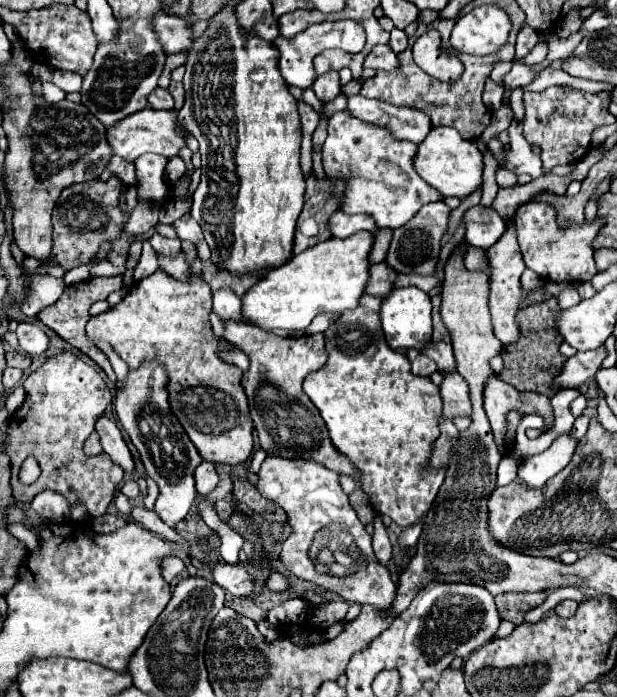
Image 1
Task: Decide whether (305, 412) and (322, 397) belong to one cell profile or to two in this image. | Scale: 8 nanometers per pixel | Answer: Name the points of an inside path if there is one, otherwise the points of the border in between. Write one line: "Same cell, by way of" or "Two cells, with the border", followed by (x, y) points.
Two cells, with the border (303, 389), (304, 392), (307, 394), (307, 397), (311, 399), (312, 404), (315, 405), (315, 407), (319, 410), (320, 416), (323, 418), (324, 422)

